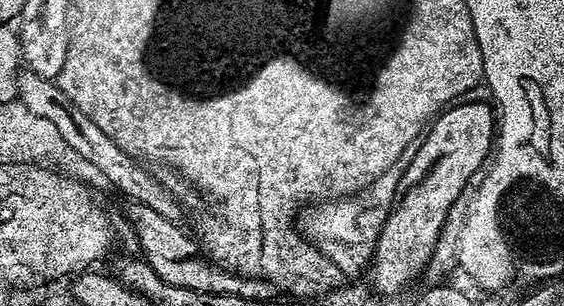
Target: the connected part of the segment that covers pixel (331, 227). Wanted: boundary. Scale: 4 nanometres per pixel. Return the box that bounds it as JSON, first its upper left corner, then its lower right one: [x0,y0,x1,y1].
[297,142,419,254]

